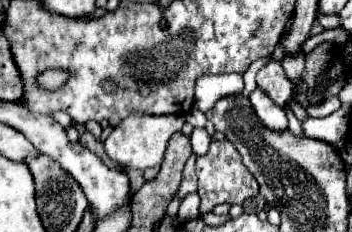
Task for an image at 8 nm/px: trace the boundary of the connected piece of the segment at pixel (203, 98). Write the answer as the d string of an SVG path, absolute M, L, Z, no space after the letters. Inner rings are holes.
M222 74L222 76L200 76L196 82L196 108L202 112L210 110L214 102L228 94L236 94L244 90L244 80L240 74Z

